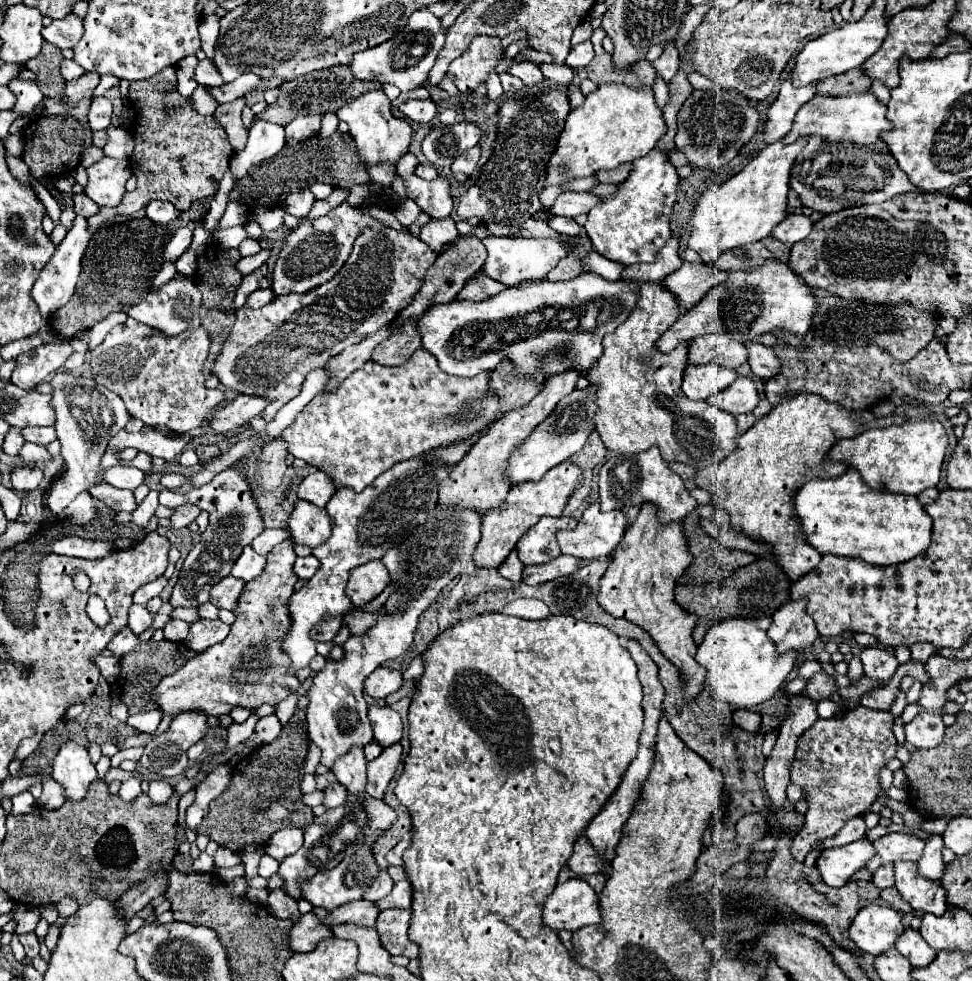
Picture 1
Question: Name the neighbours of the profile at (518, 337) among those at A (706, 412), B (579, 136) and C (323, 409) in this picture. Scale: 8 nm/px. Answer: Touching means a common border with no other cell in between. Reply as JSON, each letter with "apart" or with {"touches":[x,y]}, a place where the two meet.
{"A":{"touches":[620,324]},"B":"apart","C":{"touches":[449,373]}}

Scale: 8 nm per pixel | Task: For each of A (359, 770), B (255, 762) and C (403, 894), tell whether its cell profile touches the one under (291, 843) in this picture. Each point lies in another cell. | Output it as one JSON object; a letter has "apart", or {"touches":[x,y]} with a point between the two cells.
{"A":"apart","B":{"touches":[278,830]},"C":"apart"}

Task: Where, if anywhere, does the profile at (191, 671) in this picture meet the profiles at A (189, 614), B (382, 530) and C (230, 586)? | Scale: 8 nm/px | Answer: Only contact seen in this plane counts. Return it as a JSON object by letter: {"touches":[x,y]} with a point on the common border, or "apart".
{"A":"apart","B":{"touches":[285,635]},"C":{"touches":[240,596]}}

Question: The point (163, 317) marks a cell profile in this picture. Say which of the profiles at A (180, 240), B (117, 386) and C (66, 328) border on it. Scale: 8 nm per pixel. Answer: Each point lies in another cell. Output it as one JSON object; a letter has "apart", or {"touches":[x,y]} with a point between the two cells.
{"A":"apart","B":{"touches":[160,330]},"C":{"touches":[139,301]}}

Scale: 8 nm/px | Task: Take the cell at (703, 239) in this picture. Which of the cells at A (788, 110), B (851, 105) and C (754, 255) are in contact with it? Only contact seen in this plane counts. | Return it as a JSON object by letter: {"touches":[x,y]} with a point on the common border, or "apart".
{"A":{"touches":[775,141]},"B":{"touches":[795,161]},"C":{"touches":[736,246]}}

